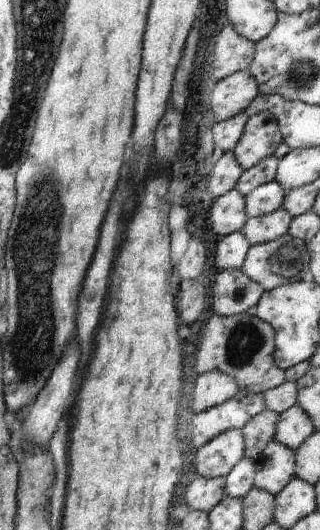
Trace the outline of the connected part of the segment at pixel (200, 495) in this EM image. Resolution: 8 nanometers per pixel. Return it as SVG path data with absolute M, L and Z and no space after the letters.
M199 476L185 488L183 500L190 510L211 512L225 496L225 483L225 477L208 479Z

